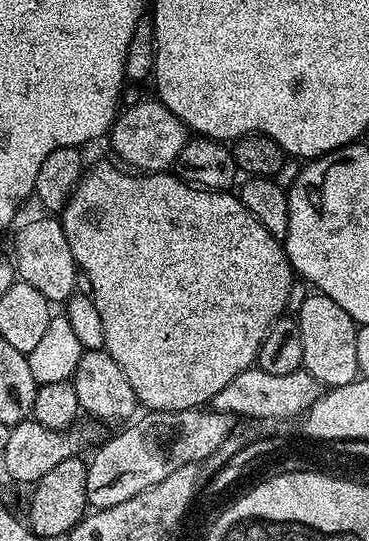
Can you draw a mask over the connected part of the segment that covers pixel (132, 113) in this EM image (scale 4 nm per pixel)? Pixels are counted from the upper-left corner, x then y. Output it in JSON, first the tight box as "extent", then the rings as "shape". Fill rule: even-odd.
{"extent":[108,98,188,173],"shape":[[[157,98],[142,100],[125,112],[126,109],[115,119],[108,133],[108,141],[110,140],[115,154],[119,156],[117,159],[123,165],[141,173],[167,171],[177,161],[180,150],[186,145],[188,139],[186,125]]]}

